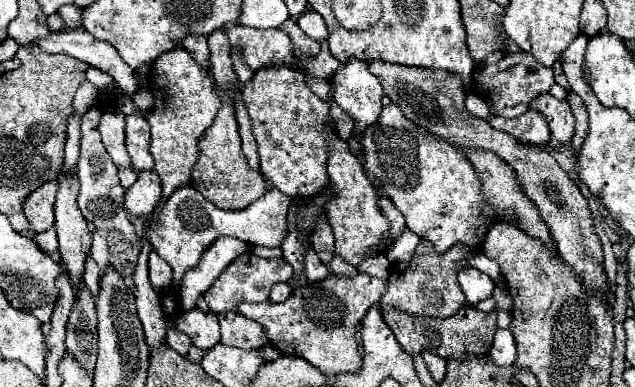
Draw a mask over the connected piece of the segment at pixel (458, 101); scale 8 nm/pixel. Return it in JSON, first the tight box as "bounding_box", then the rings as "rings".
{"bounding_box":[369,62,609,298],"rings":[[[369,62],[369,70],[379,78],[385,94],[397,104],[403,114],[425,128],[427,132],[443,138],[455,148],[481,148],[499,156],[505,164],[509,164],[521,184],[525,196],[537,206],[543,222],[549,226],[549,232],[557,244],[561,258],[573,268],[575,274],[583,278],[583,284],[589,292],[601,292],[603,298],[609,298],[605,270],[603,270],[603,252],[601,242],[593,230],[593,216],[589,212],[589,204],[581,194],[579,186],[567,176],[567,172],[555,162],[555,158],[539,146],[529,146],[517,142],[513,136],[505,132],[497,132],[489,120],[477,118],[465,110],[465,92],[463,82],[455,74],[445,74],[445,70],[417,70],[409,66],[385,64],[385,62]]]}

